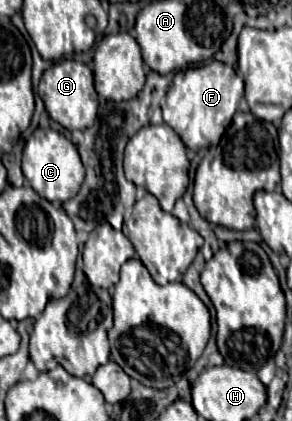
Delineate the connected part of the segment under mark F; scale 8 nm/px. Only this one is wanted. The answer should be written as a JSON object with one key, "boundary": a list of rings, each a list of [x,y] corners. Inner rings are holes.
{"boundary":[[[212,61],[198,67],[188,67],[174,75],[166,103],[162,107],[163,120],[180,135],[184,145],[192,151],[216,145],[232,121],[240,99],[244,97],[244,81],[233,67]]]}

